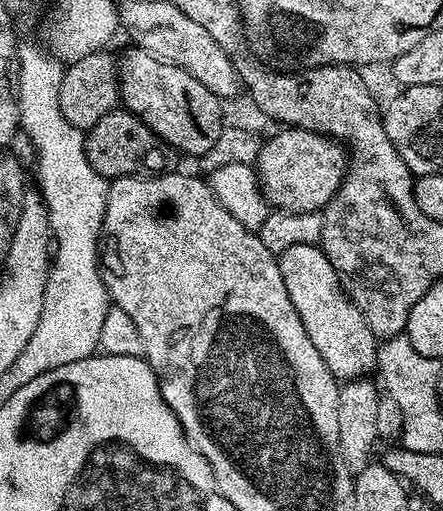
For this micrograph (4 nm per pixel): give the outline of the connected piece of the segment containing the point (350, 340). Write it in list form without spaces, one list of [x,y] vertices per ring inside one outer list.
[[[297,243],[297,247],[285,247],[277,260],[285,291],[305,327],[305,335],[309,335],[332,377],[343,383],[366,378],[370,374],[367,372],[376,368],[377,339],[343,289],[322,248],[315,243]]]

